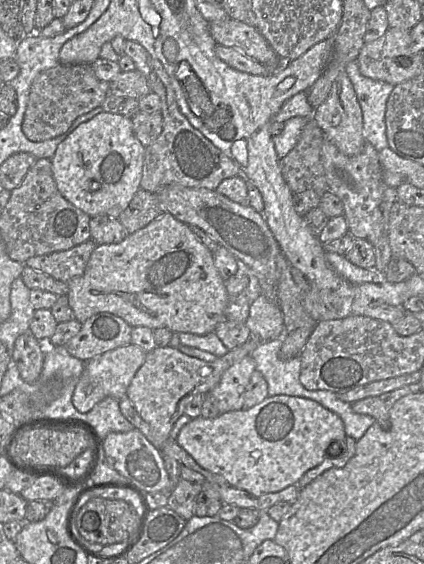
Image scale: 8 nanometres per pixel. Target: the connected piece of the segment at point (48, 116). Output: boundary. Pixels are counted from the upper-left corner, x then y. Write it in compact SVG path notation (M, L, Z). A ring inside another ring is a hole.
M59 64L41 72L33 81L22 122L25 136L34 142L44 141L65 133L76 118L102 106L108 96L106 82L101 82L91 64Z

